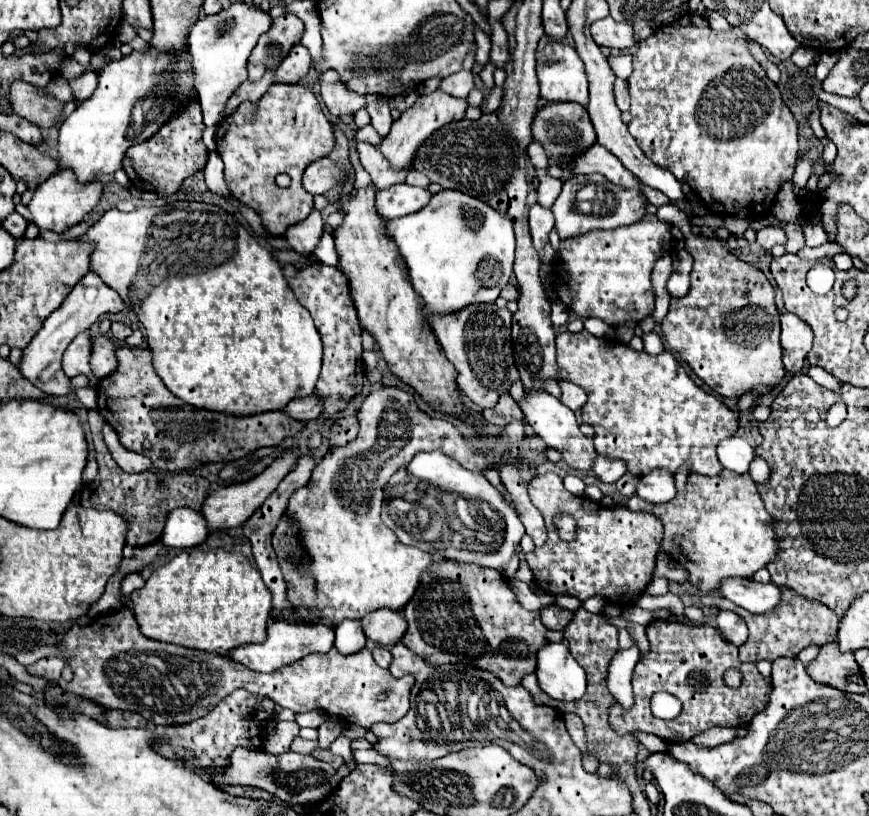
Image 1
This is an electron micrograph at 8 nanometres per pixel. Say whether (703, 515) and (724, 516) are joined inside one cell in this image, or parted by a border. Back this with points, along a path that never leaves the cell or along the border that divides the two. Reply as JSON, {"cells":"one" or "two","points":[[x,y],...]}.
{"cells":"one","points":[[713,517]]}

